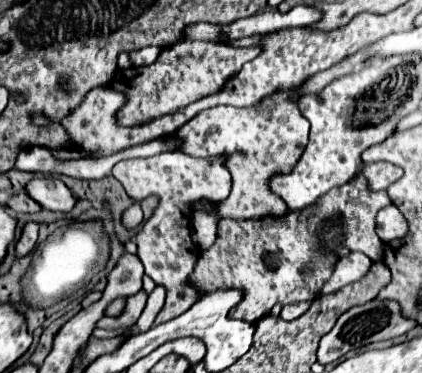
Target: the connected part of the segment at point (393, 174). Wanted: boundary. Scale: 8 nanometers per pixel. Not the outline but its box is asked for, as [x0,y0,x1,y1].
[362,161,402,191]

